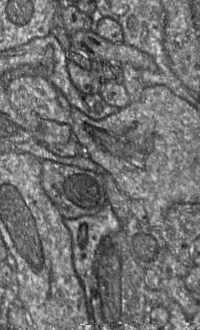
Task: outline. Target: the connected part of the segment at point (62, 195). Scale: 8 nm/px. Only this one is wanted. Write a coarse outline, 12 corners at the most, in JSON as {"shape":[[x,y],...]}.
{"shape":[[41,160],[41,184],[64,218],[106,203],[101,174]]}

